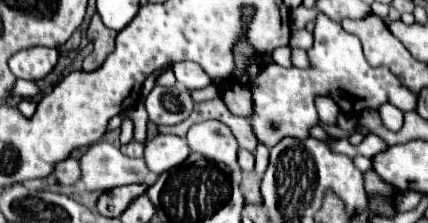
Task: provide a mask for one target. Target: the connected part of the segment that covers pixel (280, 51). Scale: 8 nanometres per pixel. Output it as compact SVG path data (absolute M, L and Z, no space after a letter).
M286 46L286 48L276 48L276 50L272 52L272 60L274 60L276 64L280 64L280 66L290 68L290 66L292 66L292 62L290 62L290 48L288 48L288 46Z

